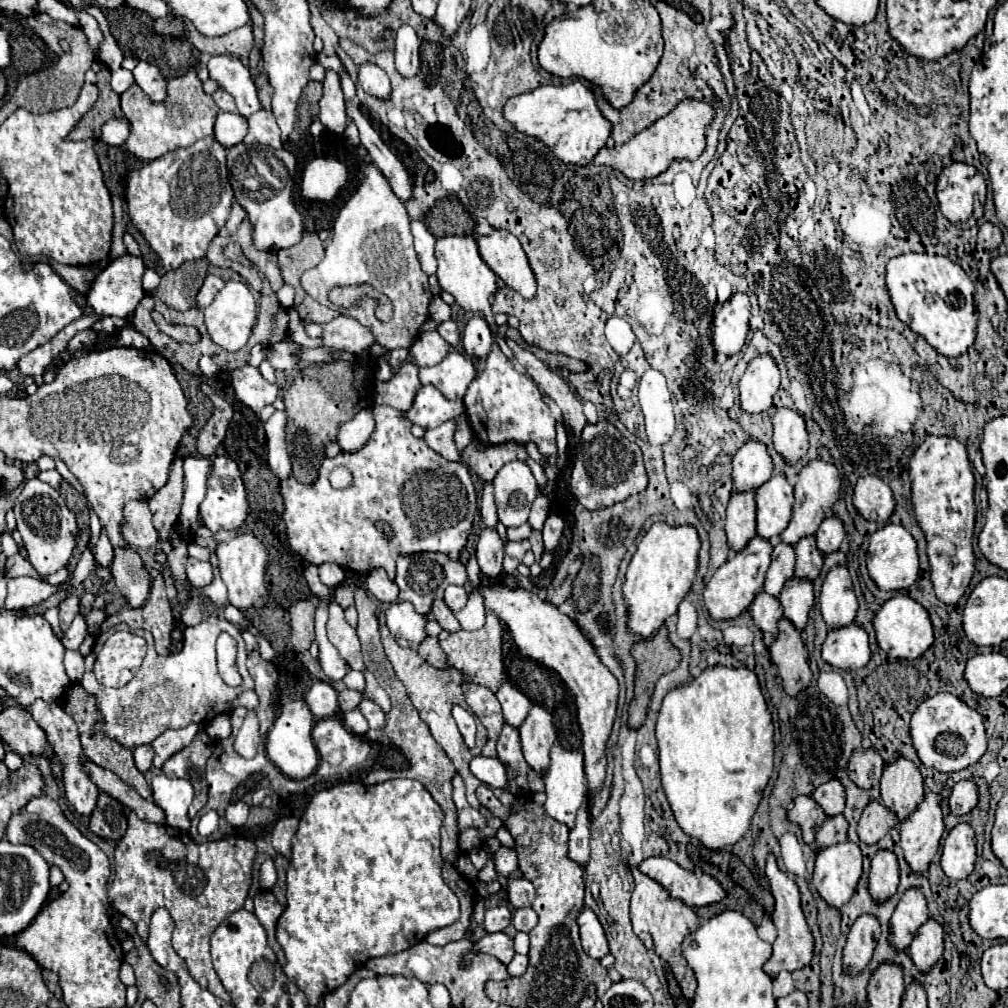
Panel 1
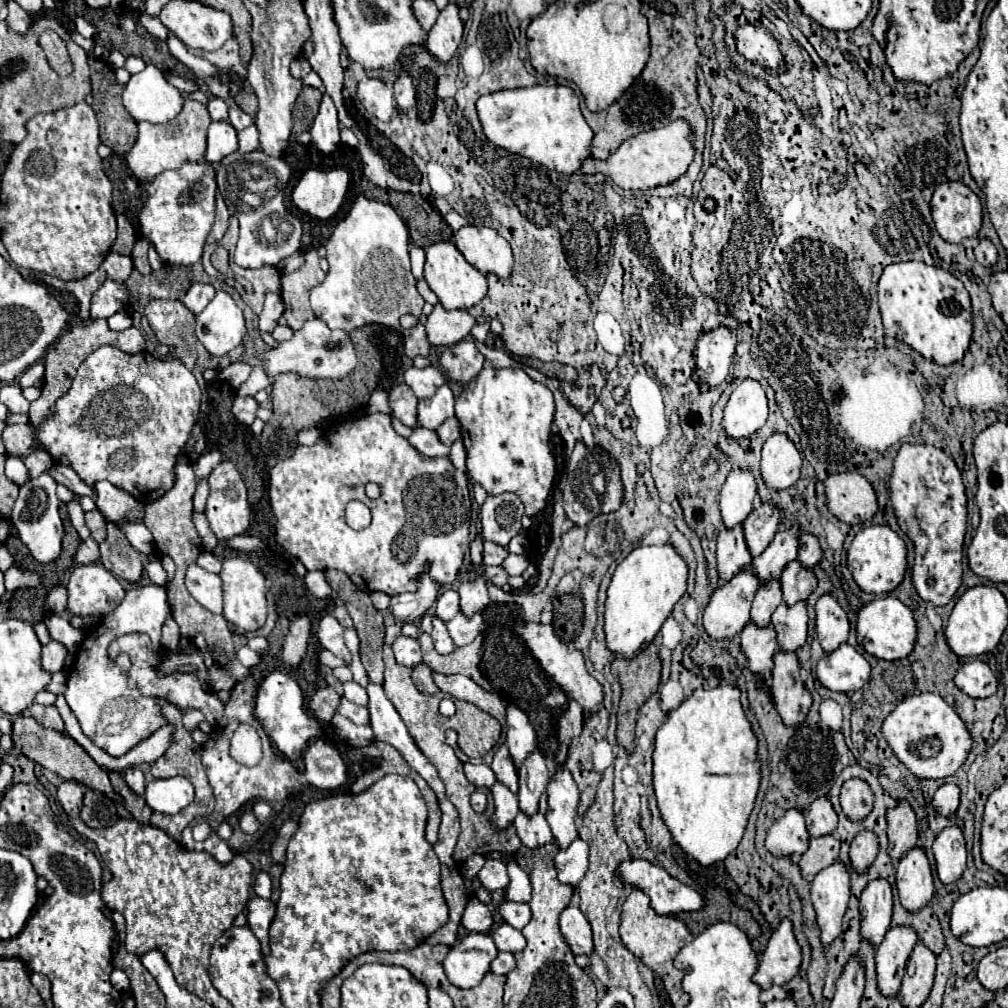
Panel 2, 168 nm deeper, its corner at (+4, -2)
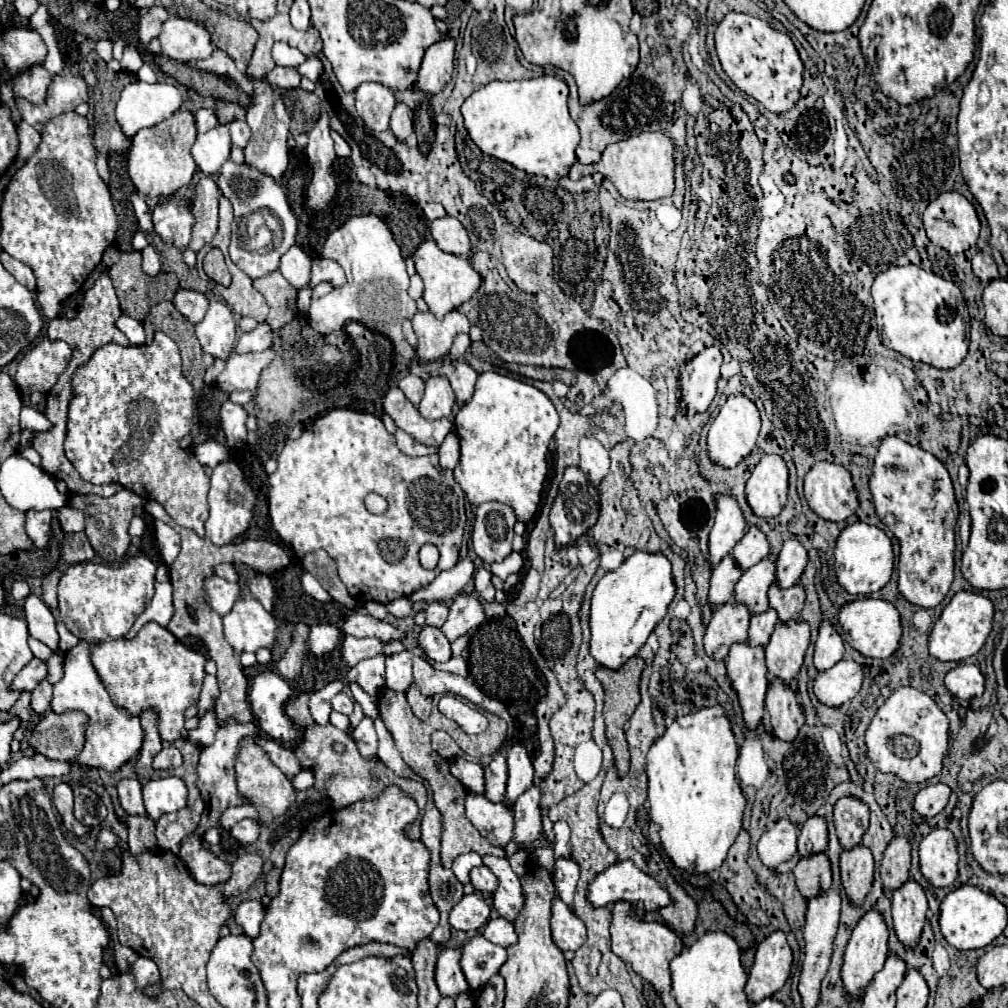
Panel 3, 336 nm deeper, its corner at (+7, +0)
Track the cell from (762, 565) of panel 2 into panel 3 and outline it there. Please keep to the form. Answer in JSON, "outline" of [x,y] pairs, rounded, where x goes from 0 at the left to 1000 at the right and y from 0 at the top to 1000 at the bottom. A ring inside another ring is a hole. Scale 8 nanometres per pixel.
{"outline":[[[762,549],[758,557],[752,557],[740,564],[730,580],[730,596],[742,600],[744,608],[756,608],[762,604],[762,582],[770,574],[770,549]]]}

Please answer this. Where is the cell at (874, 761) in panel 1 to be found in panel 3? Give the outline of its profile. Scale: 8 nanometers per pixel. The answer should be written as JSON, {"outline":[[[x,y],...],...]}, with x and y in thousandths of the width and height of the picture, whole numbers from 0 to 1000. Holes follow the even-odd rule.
{"outline":[[[835,791],[827,799],[827,818],[829,828],[837,842],[843,842],[853,836],[855,828],[861,822],[861,801],[851,791]]]}

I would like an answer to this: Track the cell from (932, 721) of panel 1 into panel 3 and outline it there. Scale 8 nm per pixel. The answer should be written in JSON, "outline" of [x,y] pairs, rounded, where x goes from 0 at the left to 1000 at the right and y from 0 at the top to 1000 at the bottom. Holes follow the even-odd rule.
{"outline":[[[889,684],[869,705],[859,725],[861,751],[877,767],[887,767],[899,777],[917,777],[935,767],[935,755],[940,747],[940,711],[929,695],[907,684]]]}

